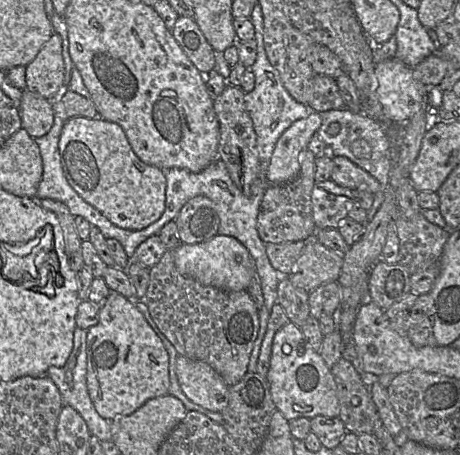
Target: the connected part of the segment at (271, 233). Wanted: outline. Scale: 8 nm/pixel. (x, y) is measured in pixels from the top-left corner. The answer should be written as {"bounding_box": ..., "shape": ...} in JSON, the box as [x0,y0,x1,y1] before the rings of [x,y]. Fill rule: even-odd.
{"bounding_box":[257,150,316,243],"shape":[[[309,150],[299,154],[300,172],[292,182],[270,184],[259,206],[257,231],[264,243],[285,243],[315,238],[316,226],[312,217],[311,194],[315,184],[316,156]]]}

